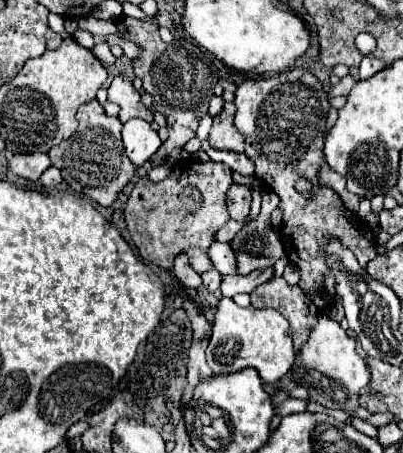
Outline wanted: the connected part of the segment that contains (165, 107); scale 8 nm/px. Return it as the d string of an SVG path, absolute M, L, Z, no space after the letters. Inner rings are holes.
M121 16L117 22L121 38L133 40L141 44L143 54L141 58L133 60L133 72L143 80L143 90L153 96L153 106L167 118L169 138L163 142L161 152L157 156L169 156L173 148L183 148L197 132L199 120L207 114L209 100L213 98L213 88L219 80L219 70L215 66L215 58L187 40L175 40L171 44L163 44L159 36L159 26L153 22L137 20Z

